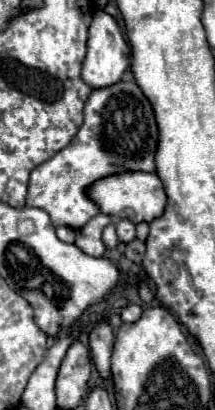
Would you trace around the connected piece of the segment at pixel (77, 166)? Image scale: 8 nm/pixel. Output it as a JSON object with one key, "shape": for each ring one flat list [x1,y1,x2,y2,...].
{"shape":[[117,82,107,88,97,88,91,92,87,104,85,104,85,120,83,120,79,132,75,134,75,138,71,140,71,144,67,148,63,148,61,152,57,152,47,162,39,164,31,172,27,206,45,210,51,216,51,222,55,226,71,226,77,230,99,212,99,208,85,194,87,186,103,176,117,174,117,172,127,172,127,170,155,172,155,162,153,162,155,150,157,150,157,124,153,118,151,104,145,98,145,94,139,90,139,86,135,82]]}

